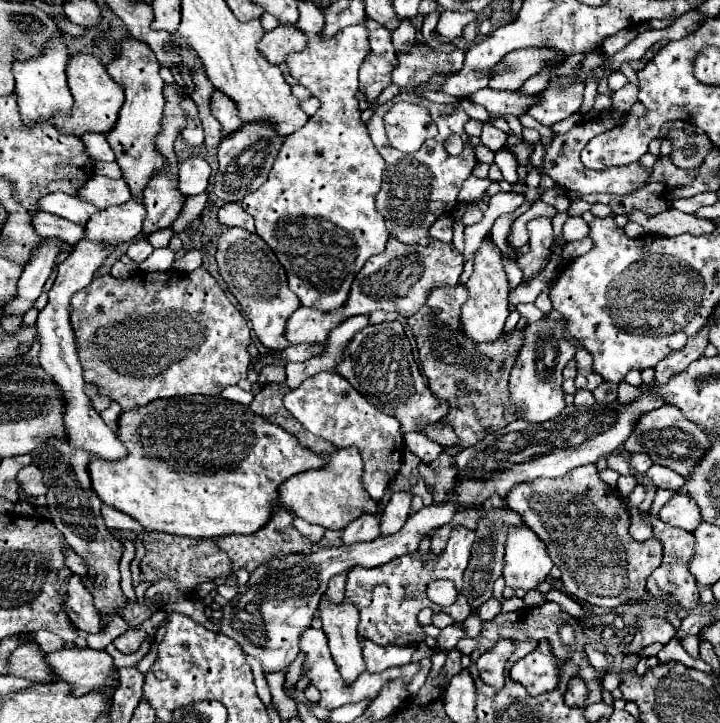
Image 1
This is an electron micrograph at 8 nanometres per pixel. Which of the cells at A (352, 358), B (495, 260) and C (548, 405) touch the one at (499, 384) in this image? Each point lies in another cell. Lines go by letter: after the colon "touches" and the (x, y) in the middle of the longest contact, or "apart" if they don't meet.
A: touches (439, 397)
B: touches (463, 331)
C: touches (511, 370)

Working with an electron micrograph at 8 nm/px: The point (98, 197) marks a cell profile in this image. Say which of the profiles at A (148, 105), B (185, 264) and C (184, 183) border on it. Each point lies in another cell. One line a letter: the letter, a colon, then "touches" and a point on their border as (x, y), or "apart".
A: touches (128, 187)
B: apart
C: apart

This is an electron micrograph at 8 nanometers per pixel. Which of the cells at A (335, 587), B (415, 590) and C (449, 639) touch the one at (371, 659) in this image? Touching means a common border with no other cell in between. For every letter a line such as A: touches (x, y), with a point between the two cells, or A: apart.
A: apart
B: touches (390, 644)
C: apart

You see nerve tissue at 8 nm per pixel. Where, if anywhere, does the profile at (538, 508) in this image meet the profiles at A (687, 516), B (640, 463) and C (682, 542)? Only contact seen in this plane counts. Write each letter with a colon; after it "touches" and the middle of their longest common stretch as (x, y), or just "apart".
A: apart
B: apart
C: touches (659, 564)

